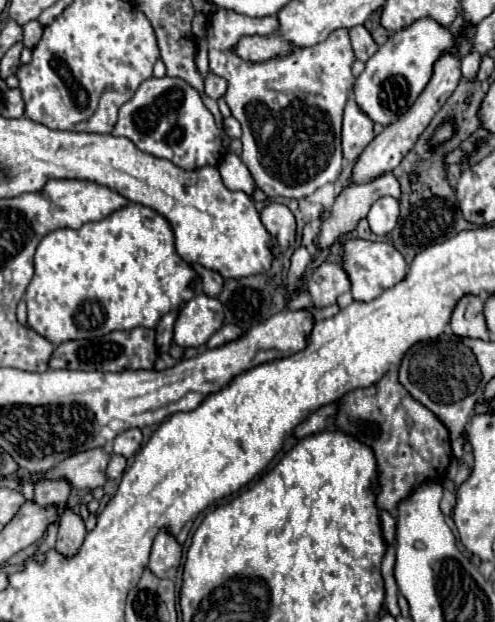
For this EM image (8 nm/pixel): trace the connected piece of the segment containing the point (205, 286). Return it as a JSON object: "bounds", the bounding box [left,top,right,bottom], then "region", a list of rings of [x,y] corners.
{"bounds":[191,264,223,296],"region":[[[191,264],[192,268],[201,278],[201,292],[209,294],[209,296],[217,296],[221,292],[223,286],[223,278],[217,272],[211,272],[201,265]]]}

